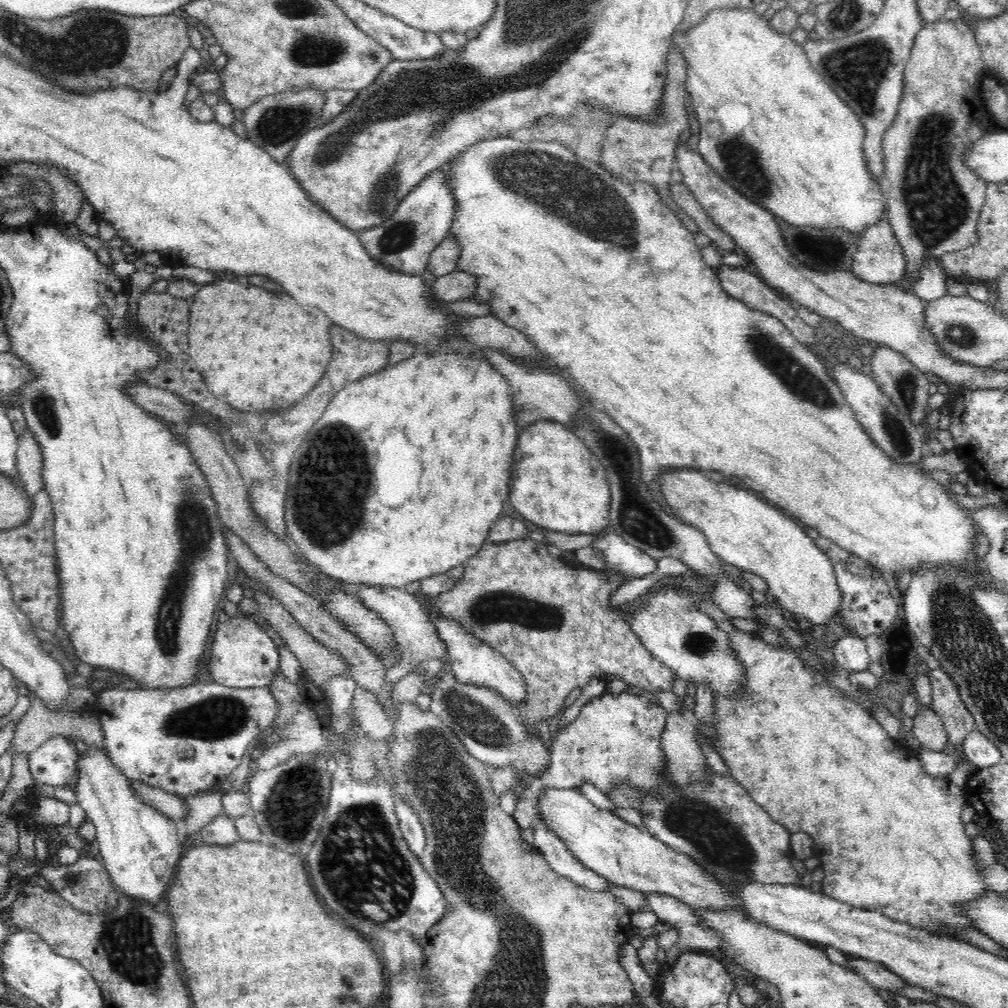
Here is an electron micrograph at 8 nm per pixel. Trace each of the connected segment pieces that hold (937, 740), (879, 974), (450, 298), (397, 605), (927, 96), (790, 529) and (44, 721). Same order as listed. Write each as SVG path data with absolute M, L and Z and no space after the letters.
M920 705L918 714L913 718L912 733L924 749L942 751L948 744L944 721L932 706Z
M847 955L850 961L850 966L859 975L864 976L868 984L872 985L876 990L904 990L907 984L900 976L894 972L888 971L879 962L860 959L854 956Z
M458 269L456 272L439 276L432 286L432 291L439 302L456 302L472 297L478 281L476 275Z
M367 584L354 585L358 589L358 595L362 597L365 607L386 620L386 625L392 629L393 639L397 642L397 646L399 646L401 659L395 666L388 667L386 674L386 681L388 683L398 682L400 678L406 676L408 672L412 672L424 660L434 660L434 658L438 660L448 659L448 646L446 646L436 626L428 617L426 609L418 601L418 596L408 593L407 588L404 586L390 588L389 586L368 586Z
M962 18L924 25L916 34L903 73L904 90L898 112L882 139L885 159L882 193L885 194L887 218L905 256L906 268L898 284L909 292L912 282L920 276L918 272L924 260L941 258L950 252L976 244L977 222L986 202L988 182L965 164L965 152L982 136L1000 133L1002 130L990 119L982 103L980 82L988 71L982 62L982 53L975 34Z
M670 469L658 475L655 480L660 485L672 515L688 526L693 526L705 534L711 549L726 564L733 564L744 572L752 572L766 580L768 596L780 609L786 608L799 617L806 618L814 625L832 625L832 618L839 616L842 604L841 592L835 577L832 561L813 543L806 532L778 510L746 490L736 490L728 484L713 482L704 472L696 469Z
M35 696L35 699L31 702L28 710L23 714L21 719L17 722L16 730L14 731L14 738L10 743L10 754L32 754L36 748L40 748L44 742L50 740L50 736L56 736L61 734L66 739L71 739L77 743L84 743L85 745L98 746L103 748L104 732L101 726L101 722L96 715L90 715L85 710L74 712L65 711L52 712L43 702L39 696Z

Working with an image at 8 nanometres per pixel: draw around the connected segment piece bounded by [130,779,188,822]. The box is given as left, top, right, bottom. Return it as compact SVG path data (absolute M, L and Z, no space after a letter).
M132 779L130 783L132 783L132 789L134 789L136 797L140 797L142 801L150 804L151 807L158 809L175 822L186 820L188 807L186 807L184 799L181 799L178 795L166 792L161 788L148 786L139 780Z

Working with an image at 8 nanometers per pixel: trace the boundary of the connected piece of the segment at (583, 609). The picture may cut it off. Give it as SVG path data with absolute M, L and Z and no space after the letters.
M530 538L500 543L487 539L482 548L464 564L464 569L454 588L442 592L432 601L433 612L435 616L456 621L464 631L504 655L522 673L526 688L530 691L524 714L528 739L535 737L536 720L558 714L568 694L576 687L586 688L596 674L606 682L618 676L627 684L627 690L648 698L660 690L672 691L676 672L652 655L632 631L628 612L633 603L626 603L617 609L610 605L610 596L623 583L611 582L604 571L586 567L578 560L555 558L548 552L546 543Z

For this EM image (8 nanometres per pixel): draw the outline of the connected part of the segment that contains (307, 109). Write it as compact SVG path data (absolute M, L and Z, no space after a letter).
M306 87L297 91L287 90L265 96L260 102L243 110L243 122L248 134L246 139L250 139L253 144L258 144L278 163L286 163L300 137L311 128L321 125L324 92L325 90L316 87Z

